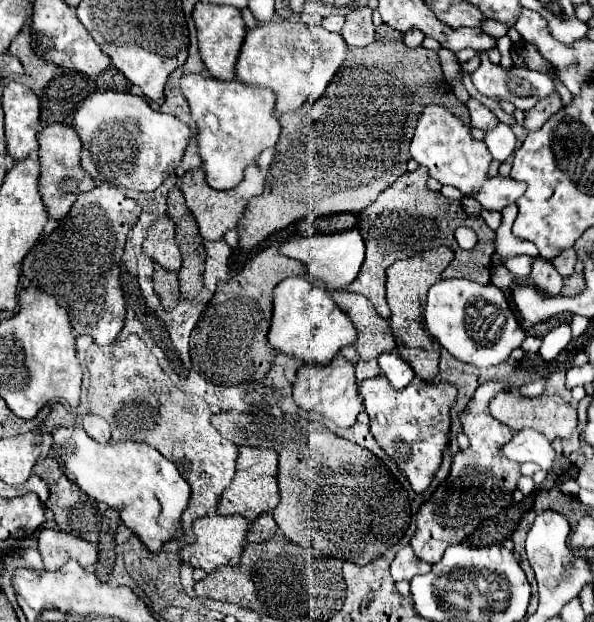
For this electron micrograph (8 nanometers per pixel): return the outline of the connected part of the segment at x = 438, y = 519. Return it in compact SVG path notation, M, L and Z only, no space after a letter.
M489 381L475 391L467 409L461 413L463 431L469 437L471 447L455 455L447 481L435 489L431 499L423 503L417 513L417 529L415 535L411 537L411 547L419 559L431 565L443 557L443 551L449 545L463 543L463 539L471 535L481 521L491 519L511 503L511 493L517 487L521 471L519 463L501 457L499 447L513 437L513 431L489 413L489 401L499 391L507 389L511 389L507 383Z

